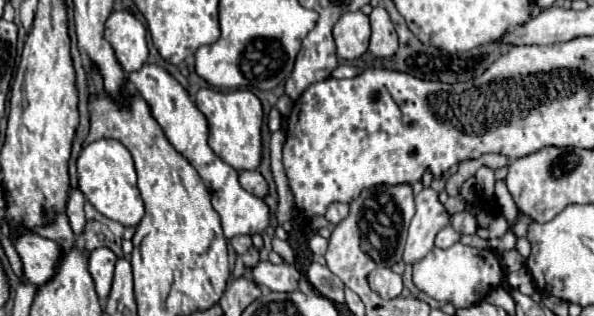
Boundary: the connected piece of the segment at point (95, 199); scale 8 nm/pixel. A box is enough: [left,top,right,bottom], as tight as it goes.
[77,139,145,227]

